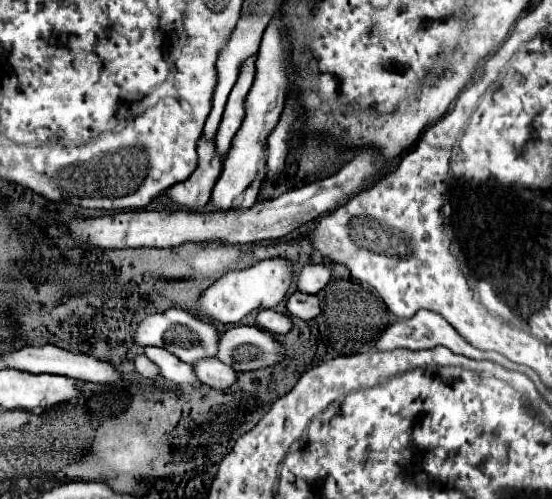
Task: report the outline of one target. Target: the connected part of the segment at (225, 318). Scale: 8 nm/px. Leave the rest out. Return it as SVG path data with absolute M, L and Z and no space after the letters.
M265 259L255 263L253 267L241 271L229 271L221 279L217 279L209 289L199 297L199 313L207 315L213 321L223 325L239 323L245 315L255 309L271 309L285 299L285 293L291 283L293 265L287 259Z

